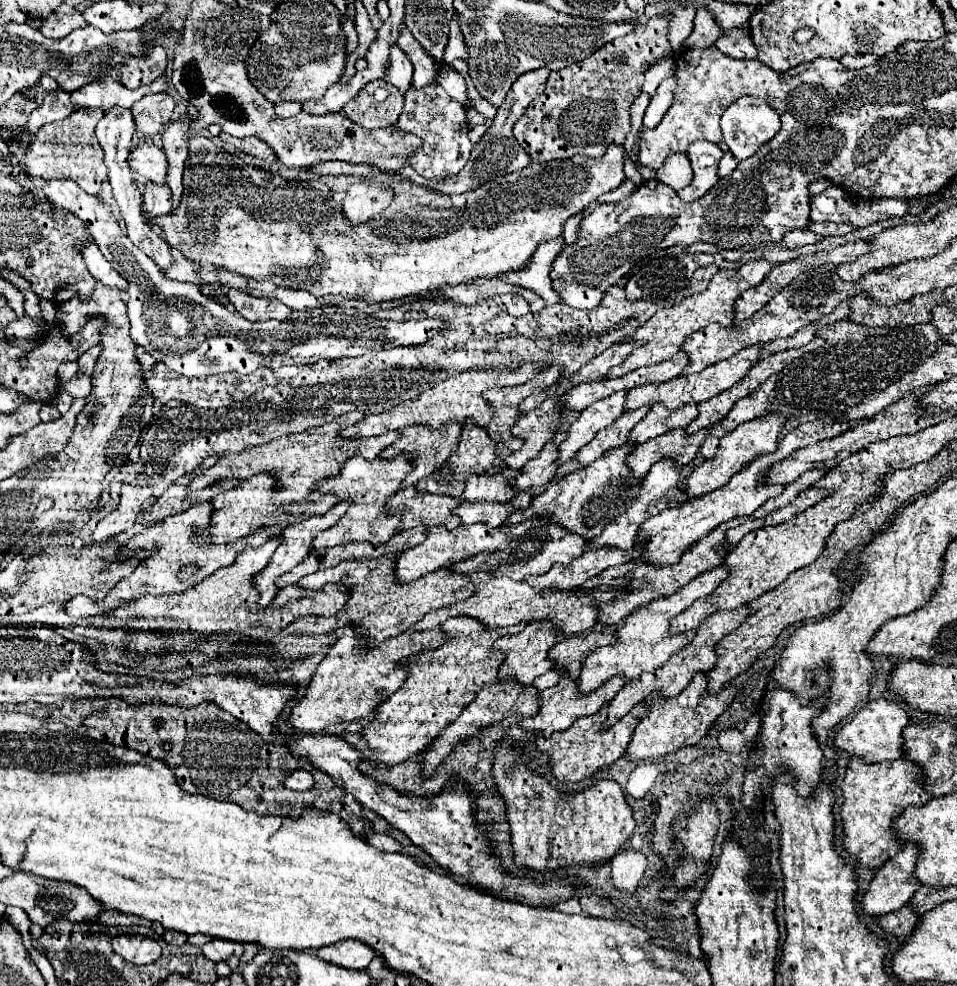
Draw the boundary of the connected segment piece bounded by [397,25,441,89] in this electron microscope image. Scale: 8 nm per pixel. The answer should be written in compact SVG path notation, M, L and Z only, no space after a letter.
M405 25L399 31L397 45L407 53L407 57L411 59L411 63L415 67L415 73L413 73L415 89L423 89L437 81L437 77L441 75L441 63L433 55L427 55L427 51L423 51L423 47L415 41L415 37L411 35L411 31Z

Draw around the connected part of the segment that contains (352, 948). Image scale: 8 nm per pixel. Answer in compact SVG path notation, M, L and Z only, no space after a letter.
M355 939L331 943L317 951L317 957L329 963L337 963L347 969L365 969L373 961L375 955L377 953L371 947L367 947L367 943L361 943Z

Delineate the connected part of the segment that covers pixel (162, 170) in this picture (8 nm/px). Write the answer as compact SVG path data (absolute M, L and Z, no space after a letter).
M143 141L139 147L135 147L129 155L131 169L153 183L165 183L167 179L167 157L165 151L155 147L153 141Z

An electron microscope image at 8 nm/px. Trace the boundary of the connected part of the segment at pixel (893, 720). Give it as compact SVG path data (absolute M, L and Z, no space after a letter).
M891 699L869 701L851 721L847 721L835 737L835 747L847 751L849 755L863 757L867 763L893 761L903 755L903 729L909 725L909 715L905 707Z

